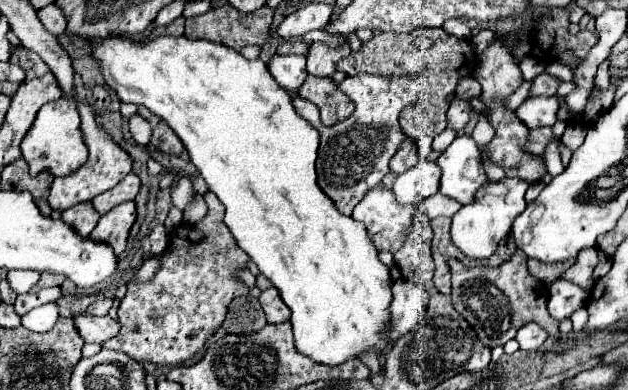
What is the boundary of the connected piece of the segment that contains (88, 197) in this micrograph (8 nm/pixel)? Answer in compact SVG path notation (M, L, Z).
M77 102L79 106L79 114L83 120L83 136L85 136L85 144L89 148L89 160L73 174L65 176L65 178L55 178L51 184L51 194L47 198L51 210L67 210L79 202L91 202L95 196L111 190L121 178L125 178L131 170L131 158L127 152L123 152L113 140L111 136L99 128L93 110L89 108L87 102Z

